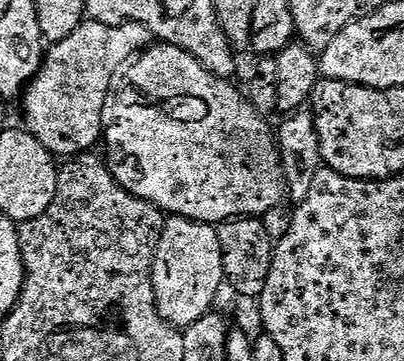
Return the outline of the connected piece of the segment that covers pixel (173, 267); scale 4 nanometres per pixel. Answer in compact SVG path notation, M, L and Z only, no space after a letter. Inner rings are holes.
M169 218L152 262L152 284L160 316L172 327L183 329L194 325L194 321L213 310L212 302L225 283L222 245L218 245L216 227L193 219Z

